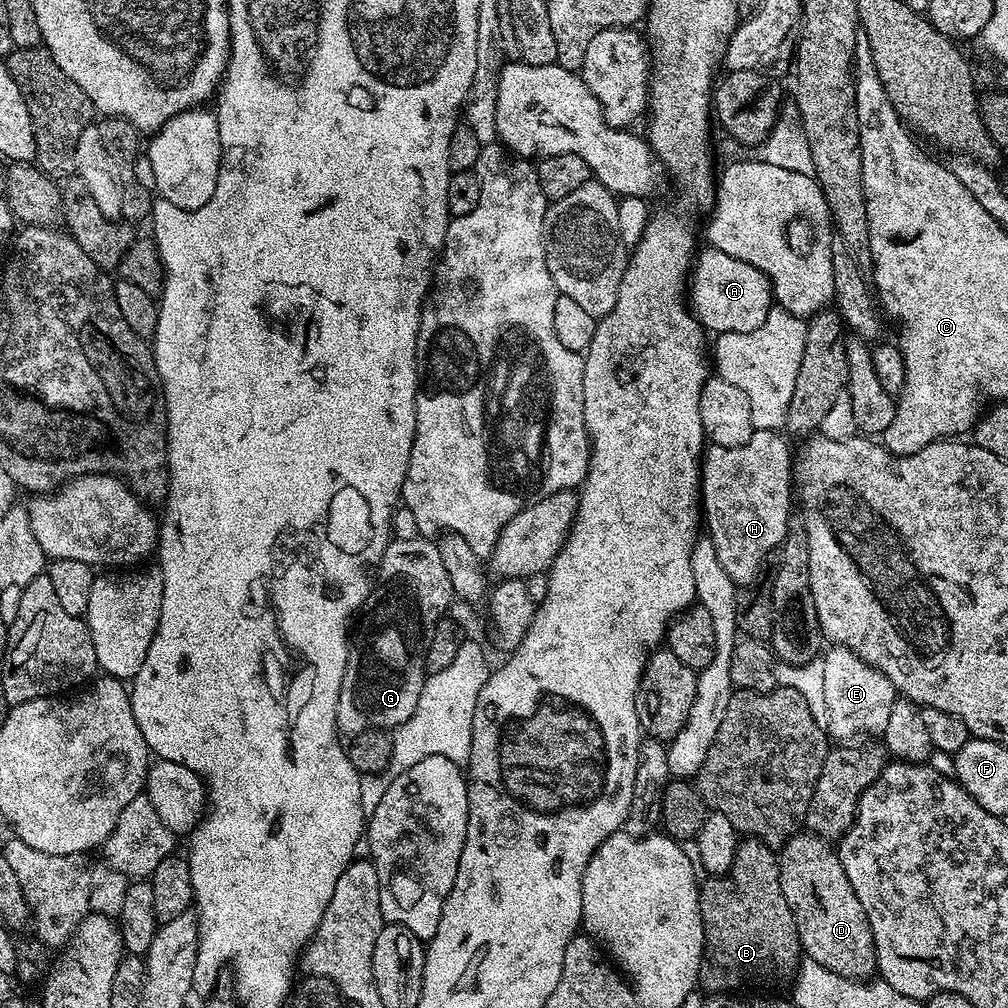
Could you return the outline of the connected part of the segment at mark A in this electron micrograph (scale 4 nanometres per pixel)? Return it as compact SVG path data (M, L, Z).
M711 246L705 249L695 257L690 273L690 308L701 328L712 334L758 330L774 307L768 276L742 258L730 258Z

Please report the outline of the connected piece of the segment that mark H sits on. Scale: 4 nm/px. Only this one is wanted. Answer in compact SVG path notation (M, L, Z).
M758 428L750 434L750 442L742 442L742 446L718 446L717 444L708 444L702 457L700 466L700 499L702 501L702 520L708 524L707 537L714 542L714 550L718 553L718 562L722 562L722 570L730 576L732 581L738 586L748 584L760 572L760 563L783 542L788 536L788 519L794 512L794 452L788 449L789 441L783 435L780 437L779 431L770 428Z

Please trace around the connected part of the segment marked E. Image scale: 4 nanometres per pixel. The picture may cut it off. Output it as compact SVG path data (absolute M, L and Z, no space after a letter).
M829 647L822 659L822 711L828 715L826 731L829 737L836 742L856 742L861 738L879 737L886 730L886 722L890 722L890 706L894 706L898 699L890 678L858 658L858 654L854 654L849 648Z

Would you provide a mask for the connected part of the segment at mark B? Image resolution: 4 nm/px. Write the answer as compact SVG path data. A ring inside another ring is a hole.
M744 838L737 843L734 862L720 876L708 876L700 884L700 913L704 927L704 960L700 963L699 987L708 994L740 990L744 980L791 981L800 967L800 935L790 902L782 894L780 862L766 842Z

